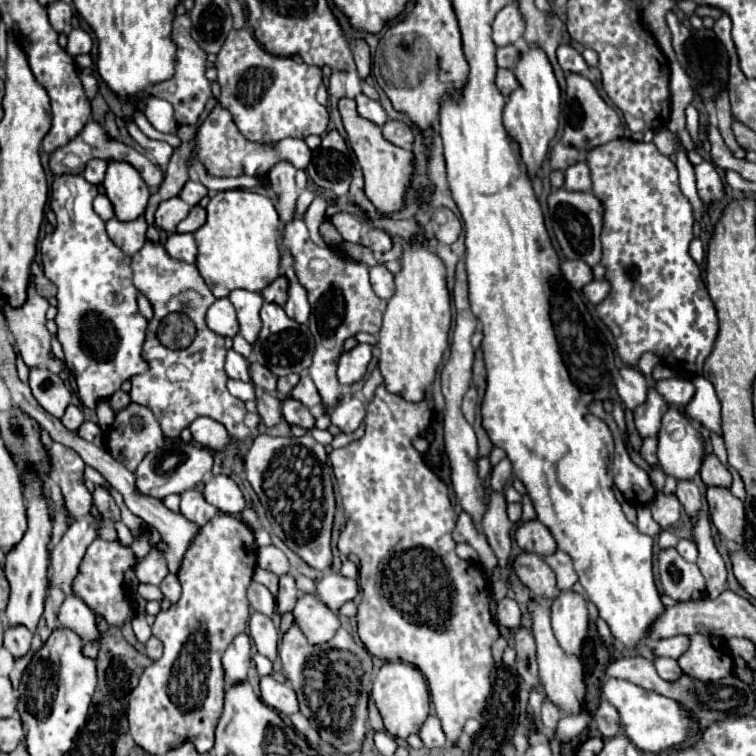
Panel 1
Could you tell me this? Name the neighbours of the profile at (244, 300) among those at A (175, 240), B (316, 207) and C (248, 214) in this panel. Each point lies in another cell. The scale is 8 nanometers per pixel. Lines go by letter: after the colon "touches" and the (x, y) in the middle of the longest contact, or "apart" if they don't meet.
A: apart
B: apart
C: touches (244, 289)

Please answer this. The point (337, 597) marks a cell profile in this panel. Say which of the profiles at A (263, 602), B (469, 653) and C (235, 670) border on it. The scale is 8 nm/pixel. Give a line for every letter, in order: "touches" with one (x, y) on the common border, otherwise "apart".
A: apart
B: touches (359, 586)
C: apart

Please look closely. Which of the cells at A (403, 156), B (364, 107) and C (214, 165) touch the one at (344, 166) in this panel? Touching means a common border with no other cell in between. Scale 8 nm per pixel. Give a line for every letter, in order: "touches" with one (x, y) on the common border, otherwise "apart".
A: touches (353, 154)
B: apart
C: touches (309, 159)

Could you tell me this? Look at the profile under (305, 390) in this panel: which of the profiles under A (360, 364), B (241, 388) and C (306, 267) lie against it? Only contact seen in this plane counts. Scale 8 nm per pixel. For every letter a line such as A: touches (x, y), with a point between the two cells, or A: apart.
A: apart
B: apart
C: touches (315, 386)

